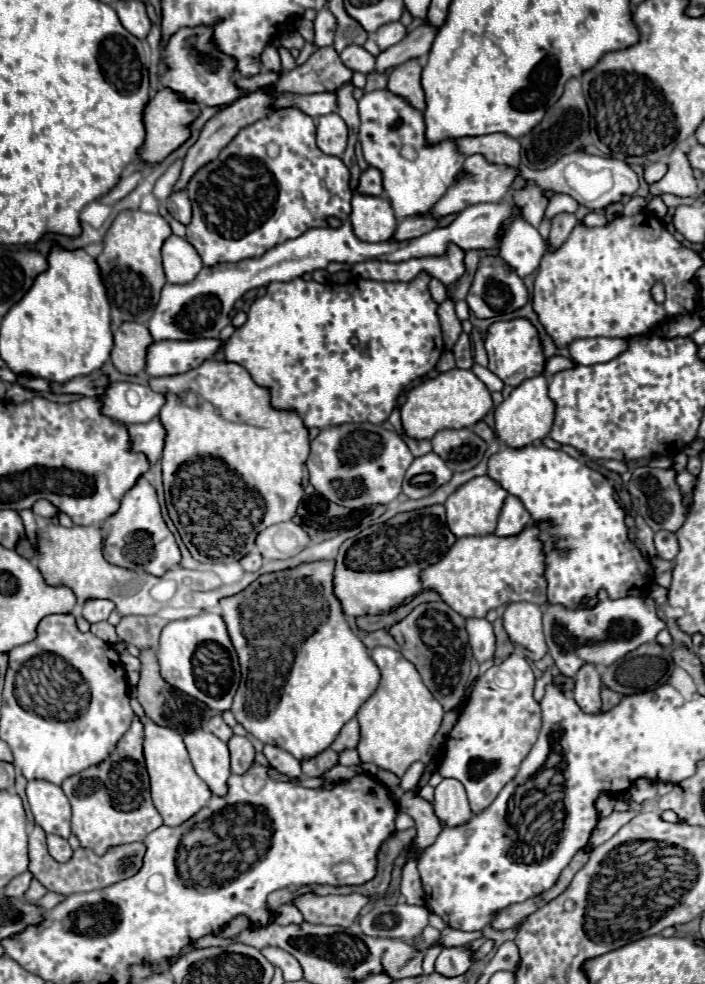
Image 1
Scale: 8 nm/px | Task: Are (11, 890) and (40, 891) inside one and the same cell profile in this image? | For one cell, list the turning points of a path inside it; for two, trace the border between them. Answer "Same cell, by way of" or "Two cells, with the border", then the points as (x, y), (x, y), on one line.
Two cells, with the border (24, 898), (26, 891), (28, 891), (28, 889), (30, 888), (30, 883), (35, 878)

